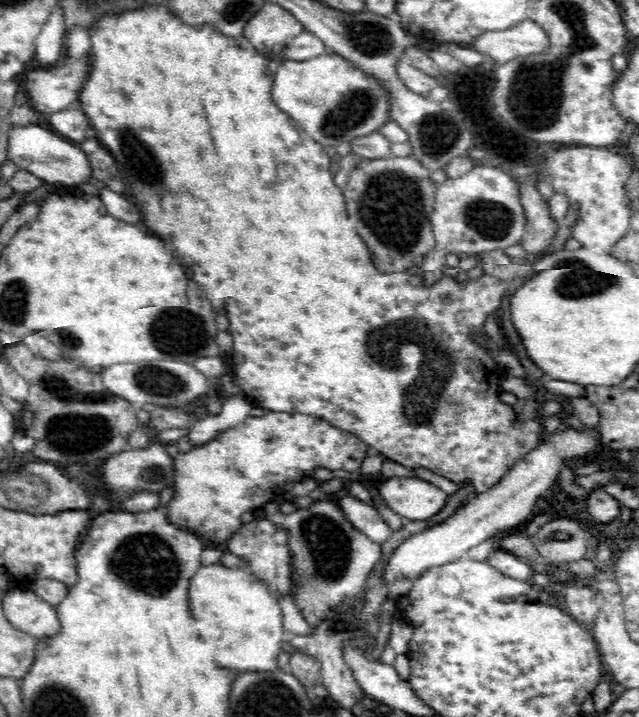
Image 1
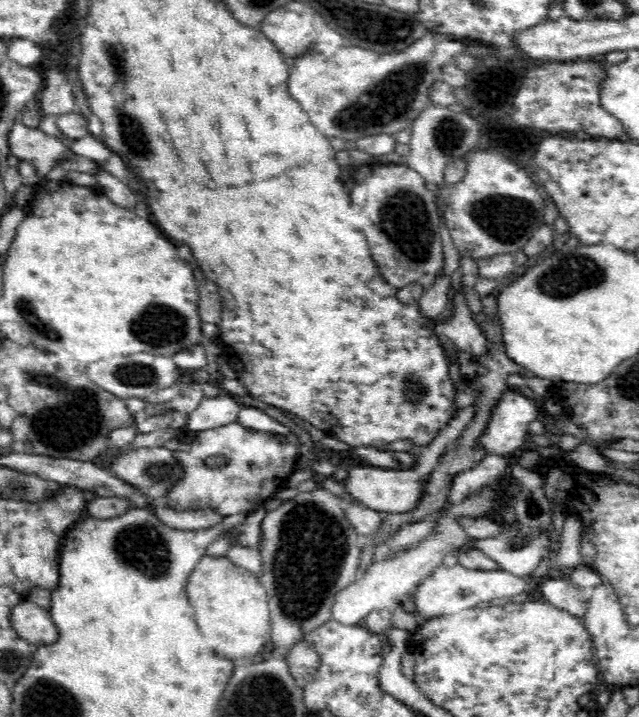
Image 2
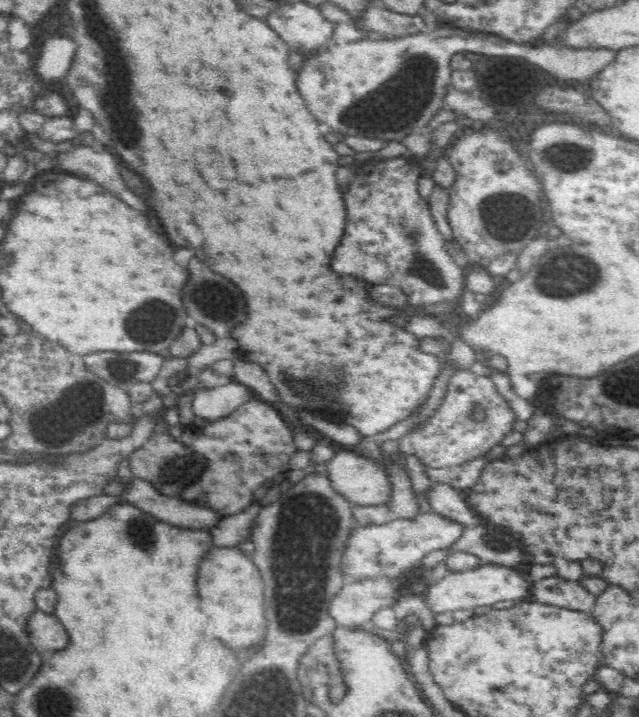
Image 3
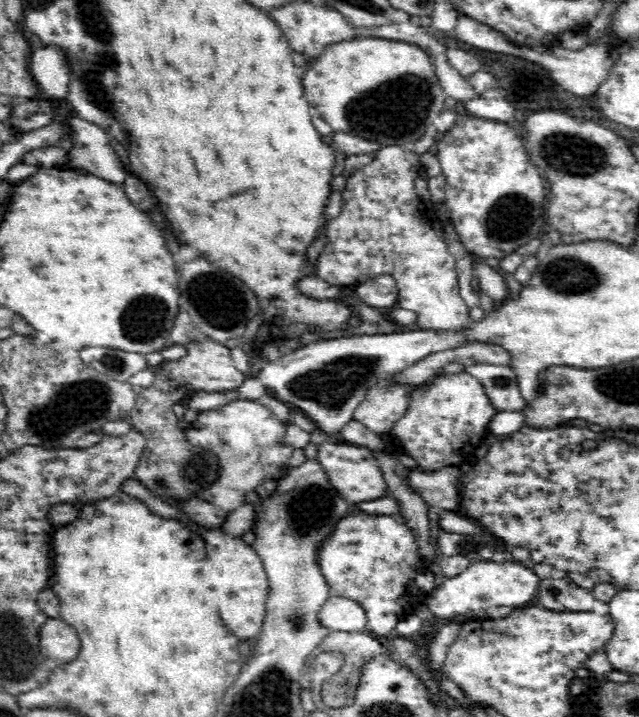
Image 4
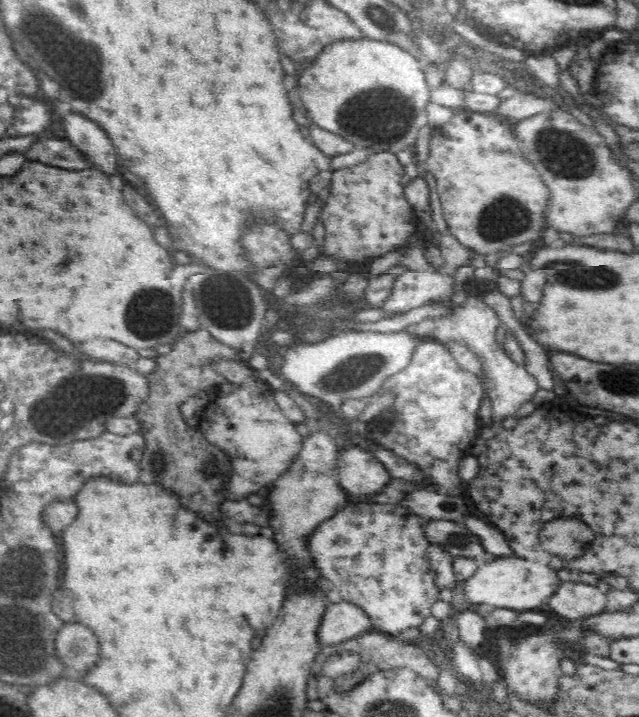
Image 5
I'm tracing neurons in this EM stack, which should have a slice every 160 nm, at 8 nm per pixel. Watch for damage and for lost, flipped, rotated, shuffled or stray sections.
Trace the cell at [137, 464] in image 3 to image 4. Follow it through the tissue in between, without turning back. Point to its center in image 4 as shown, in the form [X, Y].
[170, 467]

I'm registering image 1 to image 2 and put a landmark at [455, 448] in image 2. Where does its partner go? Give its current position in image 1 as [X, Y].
[466, 447]

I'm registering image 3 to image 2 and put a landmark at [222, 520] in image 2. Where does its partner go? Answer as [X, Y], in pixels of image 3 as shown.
[222, 520]

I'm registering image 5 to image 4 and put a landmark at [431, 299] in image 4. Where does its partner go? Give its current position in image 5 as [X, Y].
[441, 298]

